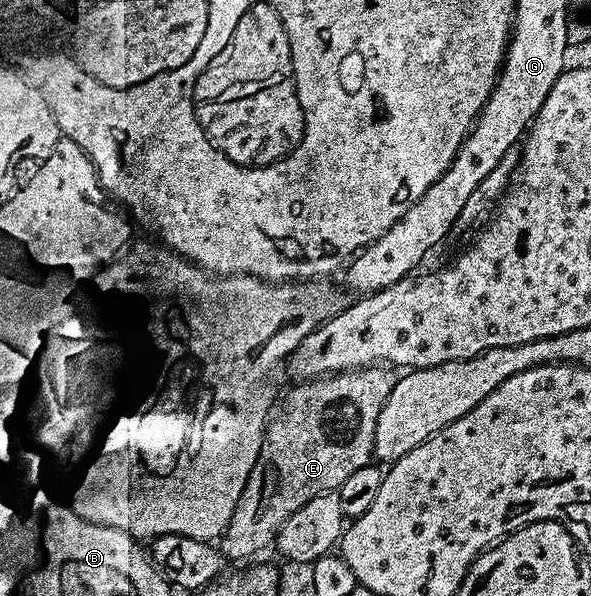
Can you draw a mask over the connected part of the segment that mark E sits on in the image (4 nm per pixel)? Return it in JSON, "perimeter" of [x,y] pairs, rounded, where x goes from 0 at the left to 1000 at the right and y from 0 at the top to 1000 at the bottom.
{"perimeter":[[[640,612],[558,628],[492,649],[496,653],[484,663],[470,700],[464,698],[452,715],[443,755],[428,790],[418,799],[389,878],[372,899],[367,918],[382,940],[418,938],[452,914],[460,916],[475,883],[516,844],[540,829],[569,826],[601,789],[626,779],[635,758],[638,701],[670,638],[663,617]]]}

